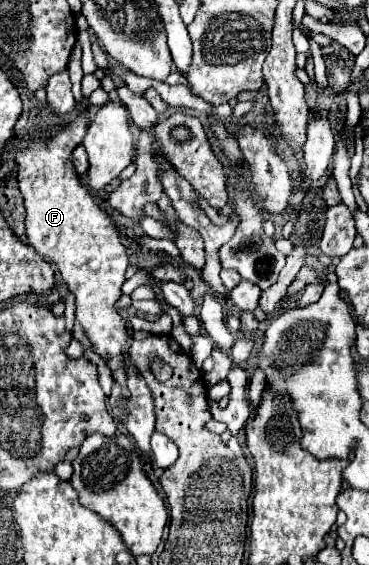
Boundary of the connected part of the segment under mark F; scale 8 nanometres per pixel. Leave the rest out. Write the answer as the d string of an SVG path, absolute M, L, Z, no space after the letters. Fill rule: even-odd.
M75 119L69 121L51 141L47 143L35 143L31 149L25 149L17 153L17 181L19 181L19 191L25 199L25 225L27 225L27 237L29 245L35 247L35 251L45 257L49 263L53 263L63 281L67 283L69 291L75 295L77 301L77 321L81 323L85 335L91 341L93 351L105 361L105 365L111 369L111 375L115 381L121 381L125 377L125 357L123 353L129 347L131 335L127 329L127 323L121 319L117 313L117 301L121 299L123 283L125 283L125 269L129 265L125 247L119 241L119 235L105 211L99 209L99 205L93 201L89 191L81 185L73 163L71 163L71 149L83 141L83 135L87 131L89 119Z

